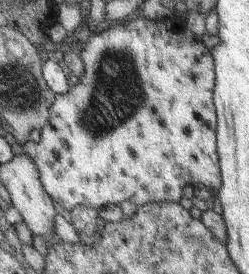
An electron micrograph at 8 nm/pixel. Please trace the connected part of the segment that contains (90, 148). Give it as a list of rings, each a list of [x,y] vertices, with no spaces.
[[[144,17],[128,18],[128,23],[120,23],[102,30],[99,33],[90,34],[84,40],[85,46],[81,49],[79,57],[83,63],[83,71],[76,84],[69,86],[66,93],[57,96],[54,105],[51,107],[51,118],[46,127],[41,131],[41,138],[37,141],[26,142],[22,150],[32,156],[38,164],[41,180],[46,191],[64,209],[70,211],[79,206],[94,208],[99,210],[102,206],[112,203],[112,205],[130,201],[136,206],[141,206],[152,202],[174,202],[178,203],[182,197],[182,187],[184,185],[202,185],[211,193],[218,193],[222,184],[219,172],[219,161],[215,148],[215,129],[217,121],[215,118],[215,107],[212,105],[212,87],[214,87],[214,73],[212,73],[212,59],[210,51],[194,39],[194,32],[190,33],[184,27],[182,19],[182,29],[174,29],[170,25],[170,19],[146,20]]]

